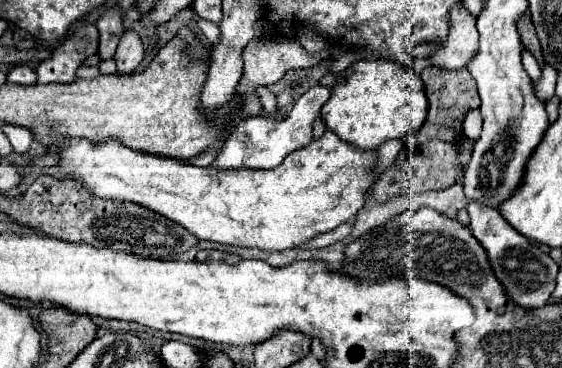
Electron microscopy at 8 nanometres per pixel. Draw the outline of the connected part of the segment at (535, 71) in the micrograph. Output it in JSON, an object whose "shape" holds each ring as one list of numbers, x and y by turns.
{"shape":[[523,51,523,67,525,67,525,71,531,75,533,81,539,81,539,79,541,79,541,67,537,65,535,57,533,57,529,51]]}

